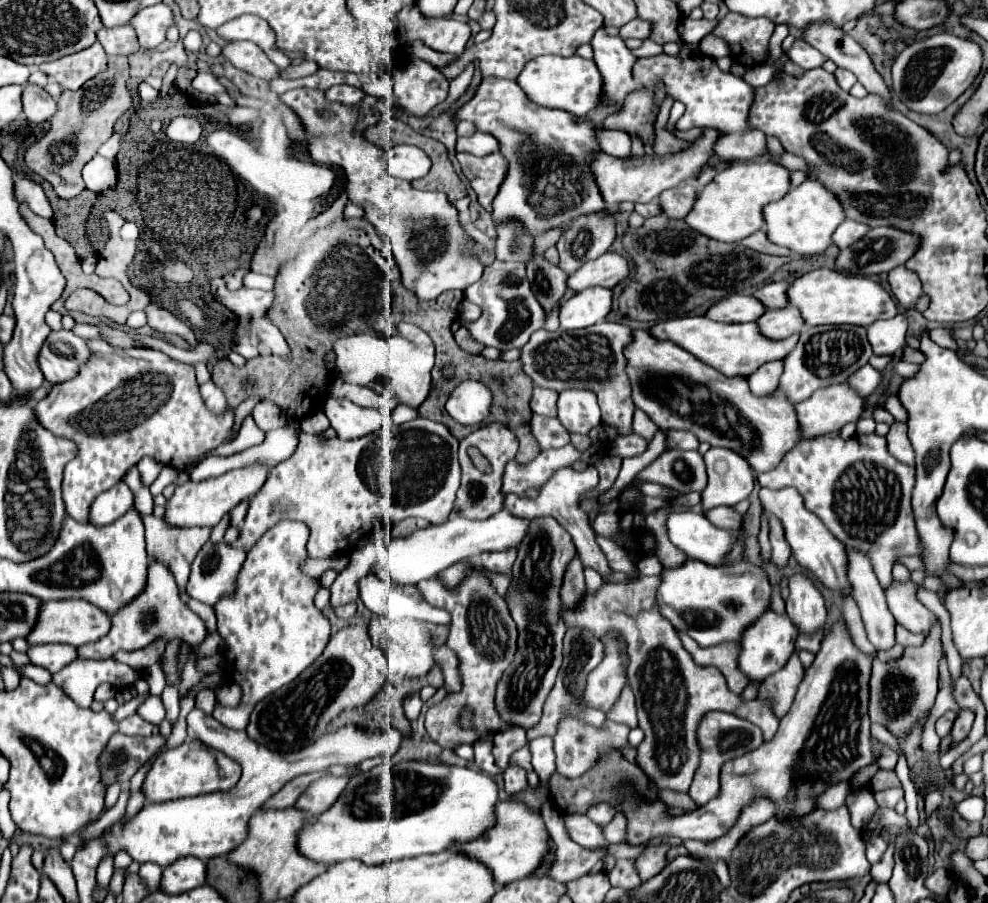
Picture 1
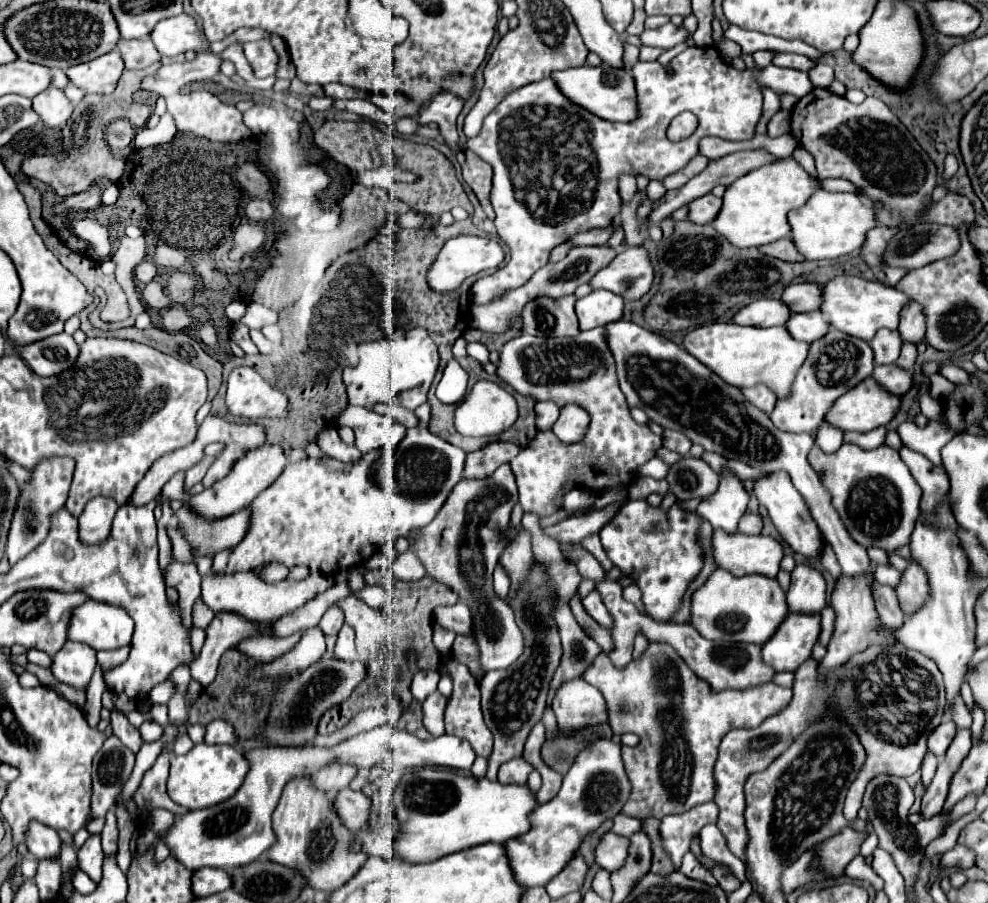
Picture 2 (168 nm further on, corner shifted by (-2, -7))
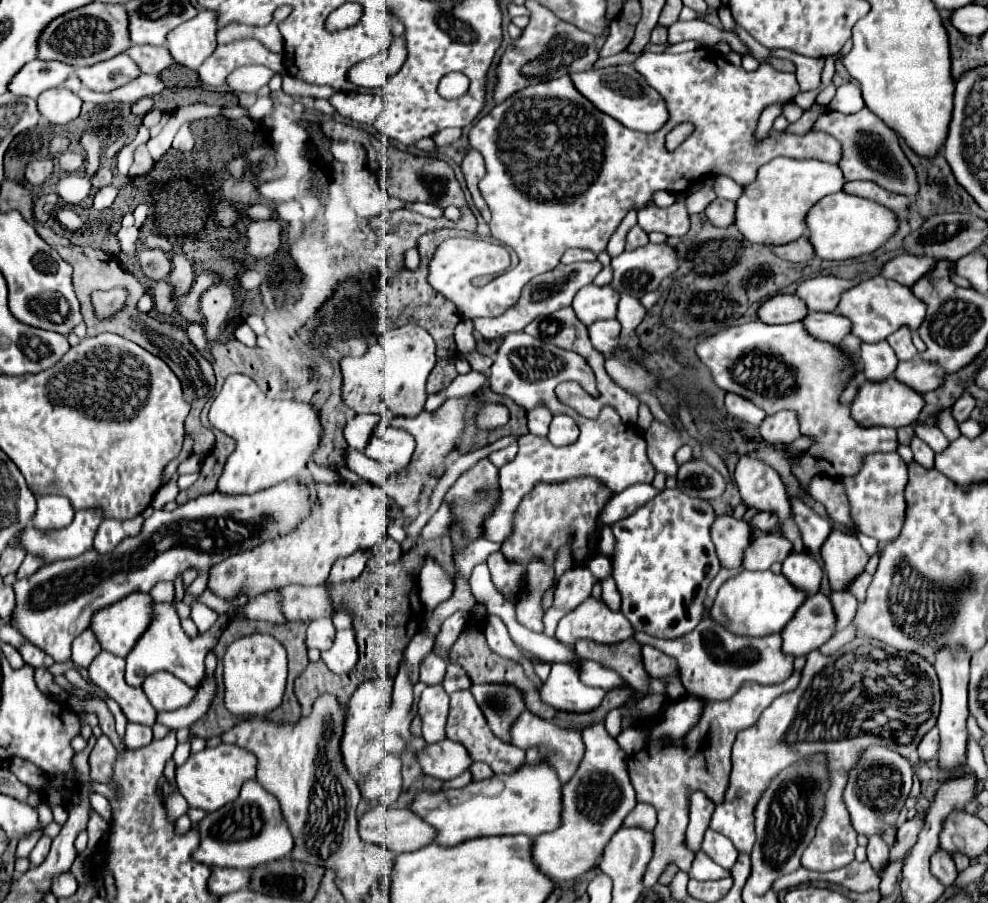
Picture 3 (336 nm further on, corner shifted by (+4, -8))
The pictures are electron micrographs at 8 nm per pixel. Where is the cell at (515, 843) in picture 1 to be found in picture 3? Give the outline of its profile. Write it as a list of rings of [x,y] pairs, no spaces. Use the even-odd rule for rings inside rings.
[[[593,723],[583,729],[585,753],[575,775],[561,789],[561,827],[557,831],[539,835],[531,843],[531,855],[537,869],[549,875],[555,883],[571,883],[589,873],[611,835],[621,827],[625,815],[637,805],[635,791],[627,775],[627,755],[617,741],[605,731],[603,723]]]

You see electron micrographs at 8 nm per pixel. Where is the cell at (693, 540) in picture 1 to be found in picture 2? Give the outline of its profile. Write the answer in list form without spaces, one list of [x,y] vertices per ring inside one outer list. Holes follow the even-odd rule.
[[[713,532],[715,560],[735,576],[763,574],[775,578],[783,560],[783,544],[771,536],[745,536]]]

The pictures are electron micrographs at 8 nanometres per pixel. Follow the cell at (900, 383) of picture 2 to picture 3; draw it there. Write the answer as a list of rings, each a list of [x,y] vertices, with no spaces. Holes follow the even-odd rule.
[[[911,359],[911,361],[899,361],[893,377],[901,379],[907,387],[915,389],[917,393],[933,391],[941,385],[945,371],[939,369],[933,363],[923,363],[923,359]]]

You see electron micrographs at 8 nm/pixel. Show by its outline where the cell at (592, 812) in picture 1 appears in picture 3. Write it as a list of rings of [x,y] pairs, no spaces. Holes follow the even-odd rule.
[[[637,803],[637,807],[625,817],[625,823],[623,823],[623,827],[641,827],[647,831],[653,831],[655,825],[657,825],[655,809],[645,803]]]

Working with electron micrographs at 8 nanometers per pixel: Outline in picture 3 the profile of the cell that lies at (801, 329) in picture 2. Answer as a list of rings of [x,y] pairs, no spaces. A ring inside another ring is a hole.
[[[809,313],[803,323],[809,335],[825,343],[839,343],[851,331],[849,319],[841,317],[839,313]]]

